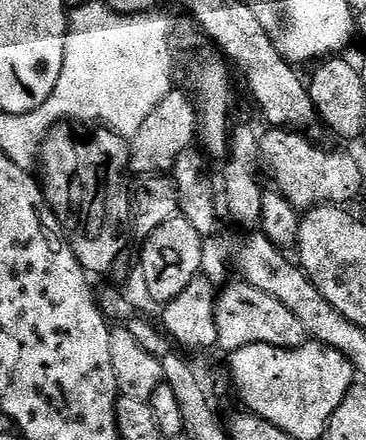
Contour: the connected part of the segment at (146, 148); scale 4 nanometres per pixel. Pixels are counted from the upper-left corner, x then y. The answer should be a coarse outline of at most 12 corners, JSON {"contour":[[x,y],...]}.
{"contour":[[169,93],[129,138],[130,173],[169,174],[195,144],[195,98]]}

